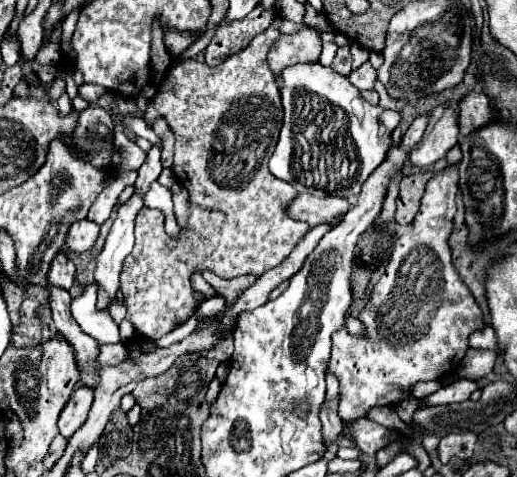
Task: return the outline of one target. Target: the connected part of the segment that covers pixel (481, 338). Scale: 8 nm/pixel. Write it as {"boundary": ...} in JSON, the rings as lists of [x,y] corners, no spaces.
{"boundary":[[[487,325],[483,331],[475,331],[475,333],[469,337],[469,345],[471,345],[473,349],[491,349],[491,351],[499,353],[499,351],[497,351],[495,331],[493,331],[493,327],[489,327],[489,325]]]}

